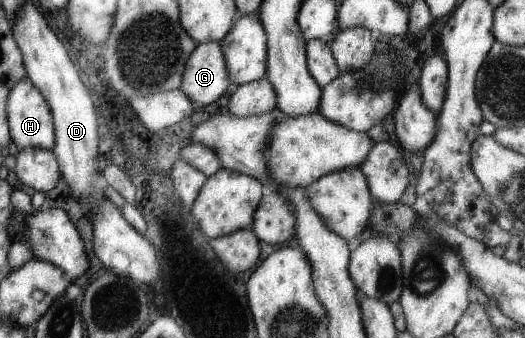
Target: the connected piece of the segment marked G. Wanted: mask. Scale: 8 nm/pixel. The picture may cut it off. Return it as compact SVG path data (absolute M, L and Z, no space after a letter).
M217 41L199 43L186 58L178 89L195 104L210 104L231 88Z

